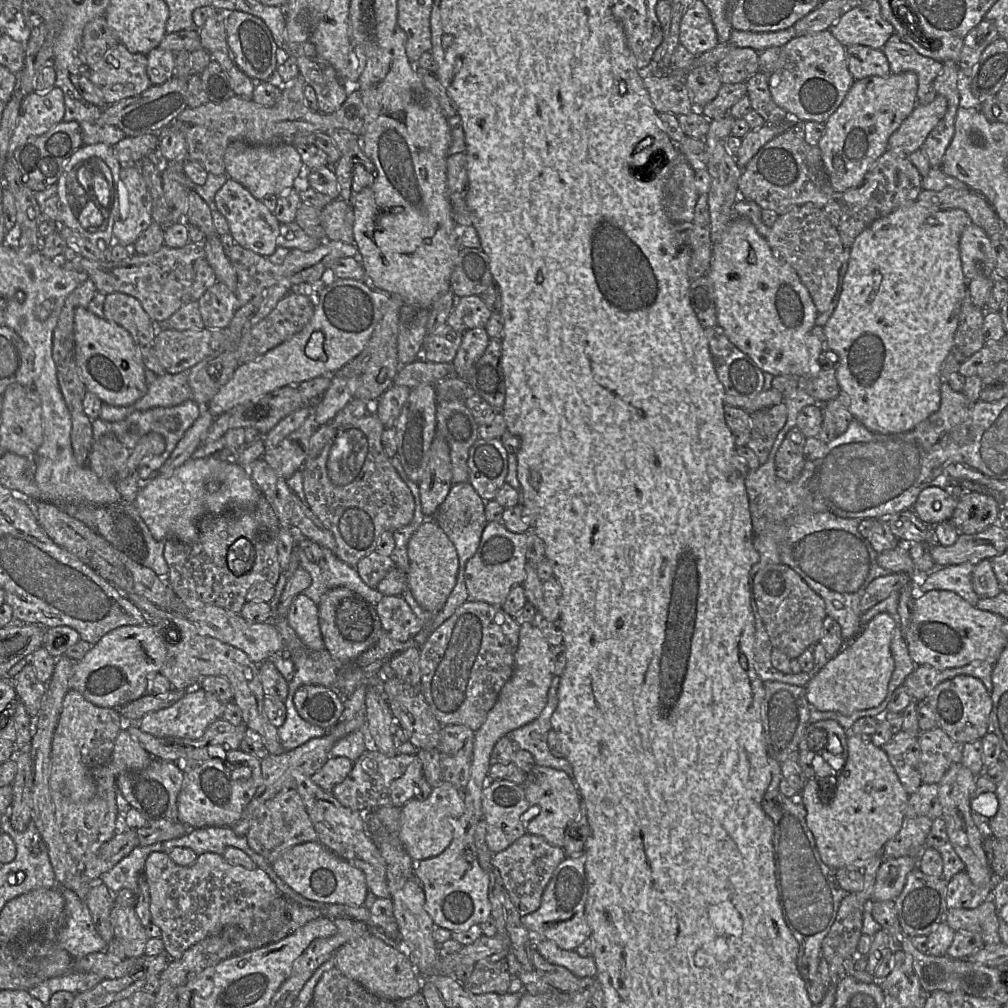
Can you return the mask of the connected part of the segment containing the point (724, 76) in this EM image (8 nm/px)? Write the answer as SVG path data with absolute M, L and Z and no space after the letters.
M731 47L716 65L721 82L724 84L745 82L759 71L758 60L759 51L750 47Z

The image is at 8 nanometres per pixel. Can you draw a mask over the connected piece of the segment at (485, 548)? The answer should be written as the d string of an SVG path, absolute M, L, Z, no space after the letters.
M488 522L486 524L477 551L465 567L468 600L483 601L502 607L511 588L515 585L522 585L525 579L527 538L528 532L521 534L510 532L503 523Z

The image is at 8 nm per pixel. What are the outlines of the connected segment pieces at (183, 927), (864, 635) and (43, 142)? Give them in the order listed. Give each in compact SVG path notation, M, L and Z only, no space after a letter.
M152 852L145 862L143 875L149 886L150 921L160 928L164 953L170 960L180 958L191 946L230 924L238 925L245 932L245 938L237 941L238 954L280 941L321 916L349 918L374 926L365 906L331 904L317 910L300 905L286 897L264 870L232 865L216 853L203 853L191 866L180 866L168 853Z
M887 613L875 615L860 633L831 657L806 685L806 698L811 709L833 711L849 716L858 710L879 706L887 695L888 685L894 671L891 640L896 620Z
M61 121L42 135L29 137L13 154L16 166L21 174L21 182L34 192L45 190L56 184L63 172L63 167L82 145L82 131L76 121Z

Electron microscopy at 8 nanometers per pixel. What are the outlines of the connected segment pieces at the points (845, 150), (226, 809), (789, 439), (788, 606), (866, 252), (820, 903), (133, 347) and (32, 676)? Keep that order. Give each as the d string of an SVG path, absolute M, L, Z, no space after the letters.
M912 71L889 76L868 76L855 80L844 100L824 123L824 132L818 142L824 168L837 194L857 187L870 166L888 149L888 139L917 105L918 77Z
M240 749L215 751L215 756L192 765L184 772L184 780L177 798L178 820L200 829L234 825L261 784L261 759Z
M798 426L789 430L775 456L775 472L779 478L792 481L801 474L805 464L805 441Z
M779 563L759 570L752 580L752 595L772 646L790 659L820 641L827 616L825 601L792 568Z
M914 201L874 221L855 238L851 246L848 269L844 278L840 300L823 329L827 348L839 355L836 378L842 394L848 398L849 409L854 418L872 432L896 434L913 430L919 423L926 420L940 408L941 385L943 383L942 366L954 344L961 306L969 282L962 272L959 243L963 230L971 223L969 215L962 209L940 210L926 207L918 201Z
M768 757L771 781L762 799L764 812L773 821L773 847L776 886L785 922L799 944L797 966L805 981L809 999L818 1006L827 987L817 981L822 942L835 921L842 899L849 894L843 890L833 869L822 861L812 832L806 823L806 809L799 799L785 797L779 790L783 779L780 763Z
M80 306L74 312L74 337L76 365L87 390L114 406L132 405L147 393L141 347L126 329Z
M28 663L14 678L18 700L20 700L28 714L33 718L37 715L46 691L46 684L40 682L34 667Z

